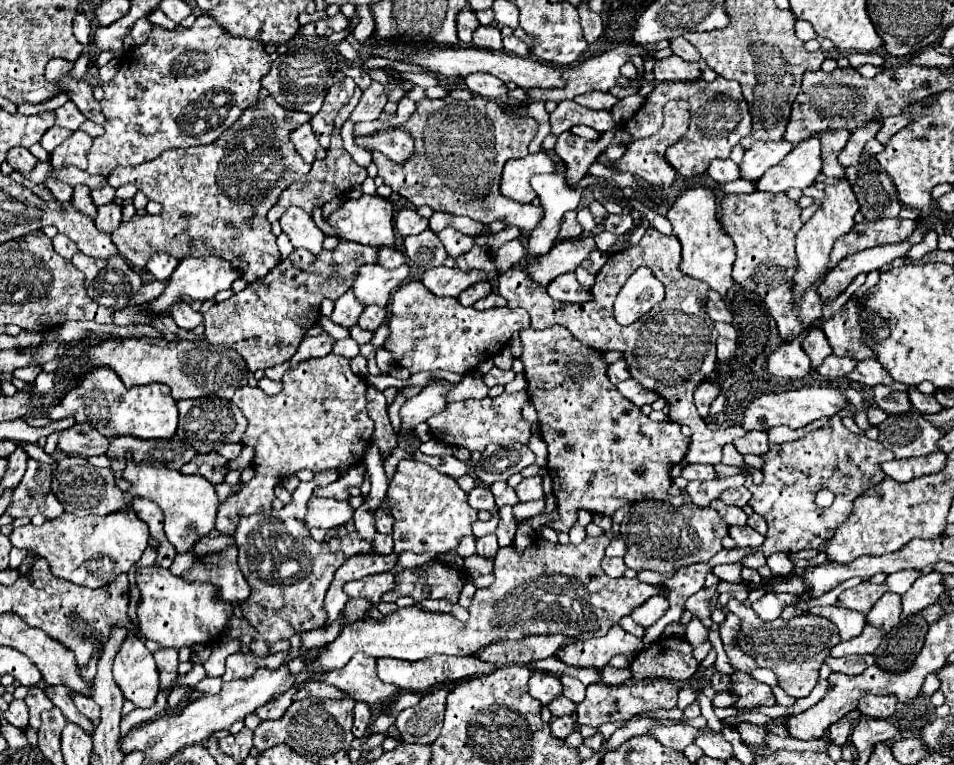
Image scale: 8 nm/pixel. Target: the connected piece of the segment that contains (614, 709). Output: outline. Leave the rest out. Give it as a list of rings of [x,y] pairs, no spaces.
[[[649,680],[649,682],[629,682],[623,686],[605,686],[605,684],[591,684],[587,686],[585,700],[577,706],[577,726],[601,726],[607,722],[625,722],[637,716],[639,710],[651,712],[655,708],[671,710],[677,706],[677,692],[679,684],[675,682],[661,682],[661,680]]]

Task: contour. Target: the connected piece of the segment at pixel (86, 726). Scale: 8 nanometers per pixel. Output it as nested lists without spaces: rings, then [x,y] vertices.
[[[49,686],[49,688],[47,688],[49,700],[65,714],[65,718],[67,718],[69,722],[77,724],[77,726],[83,728],[85,732],[93,732],[93,730],[95,730],[93,722],[91,722],[89,718],[85,718],[81,712],[75,710],[75,706],[73,706],[73,702],[71,702],[71,698],[69,698],[69,692],[71,692],[71,690],[69,690],[67,686]]]

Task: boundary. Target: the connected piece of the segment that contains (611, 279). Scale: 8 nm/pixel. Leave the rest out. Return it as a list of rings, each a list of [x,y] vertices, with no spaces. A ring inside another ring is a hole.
[[[649,228],[639,244],[629,246],[623,252],[611,254],[601,272],[597,274],[597,284],[593,290],[593,300],[585,304],[555,304],[547,290],[537,286],[525,270],[511,268],[497,278],[497,292],[507,300],[509,308],[525,308],[531,316],[531,328],[549,328],[553,324],[565,326],[579,342],[595,350],[619,350],[625,354],[629,362],[629,370],[633,378],[643,384],[647,390],[655,390],[659,396],[671,404],[669,420],[677,424],[685,424],[693,430],[693,442],[687,450],[687,462],[701,462],[701,464],[719,464],[721,462],[721,448],[733,442],[747,431],[740,425],[727,428],[709,430],[703,418],[697,414],[693,406],[693,392],[701,384],[703,376],[711,374],[715,368],[715,340],[717,330],[713,320],[705,314],[705,294],[707,286],[685,276],[679,270],[681,262],[681,246],[675,234],[665,236],[653,228]],[[649,266],[665,286],[665,300],[651,308],[649,314],[633,322],[631,326],[619,326],[613,318],[613,302],[627,278],[639,268]]]

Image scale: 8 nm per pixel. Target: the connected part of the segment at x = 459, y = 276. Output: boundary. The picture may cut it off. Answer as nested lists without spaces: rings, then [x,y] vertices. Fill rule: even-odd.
[[[439,266],[439,268],[429,268],[425,270],[421,282],[425,288],[437,296],[459,296],[465,288],[469,288],[475,282],[481,282],[485,278],[483,272],[473,270],[473,272],[461,272],[455,268]]]

